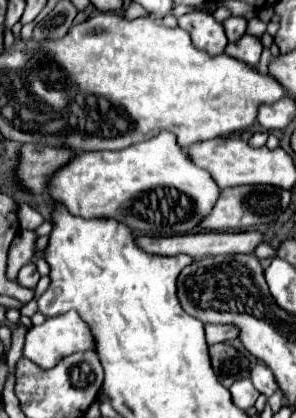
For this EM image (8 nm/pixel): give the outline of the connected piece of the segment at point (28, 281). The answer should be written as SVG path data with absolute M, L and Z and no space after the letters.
M29 262L29 264L25 264L21 270L19 270L19 284L23 284L25 288L35 288L37 286L37 282L39 282L39 272L37 272L37 268L35 268L35 264L33 262Z

